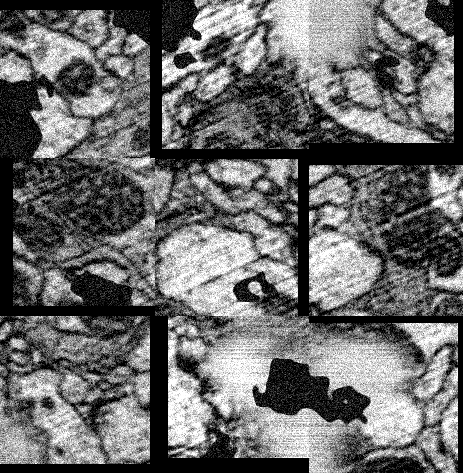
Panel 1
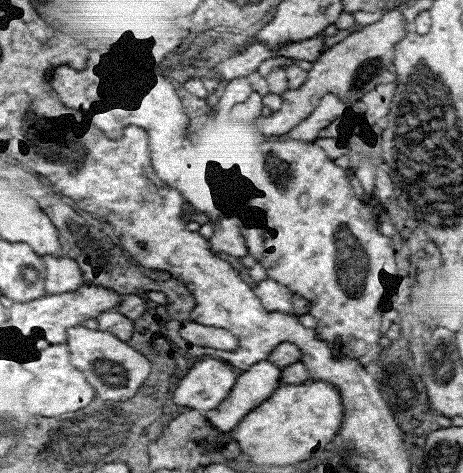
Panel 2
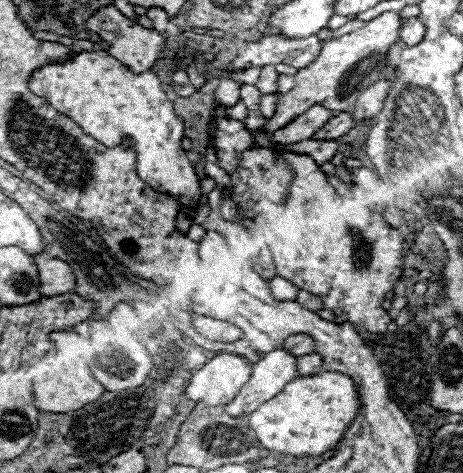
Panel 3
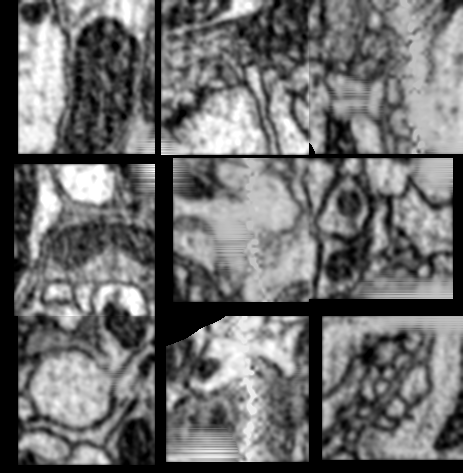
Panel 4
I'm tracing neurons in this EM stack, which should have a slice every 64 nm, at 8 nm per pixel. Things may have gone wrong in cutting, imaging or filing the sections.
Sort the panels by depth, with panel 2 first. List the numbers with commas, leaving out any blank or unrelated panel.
2, 3, 4, 1

